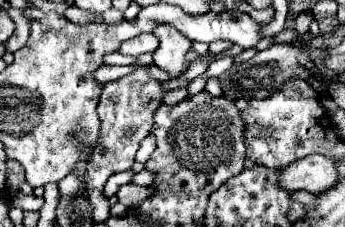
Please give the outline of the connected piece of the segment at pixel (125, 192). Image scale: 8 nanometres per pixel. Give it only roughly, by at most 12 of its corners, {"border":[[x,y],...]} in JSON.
{"border":[[134,183],[122,185],[116,193],[118,201],[134,207],[150,197],[150,187]]}

